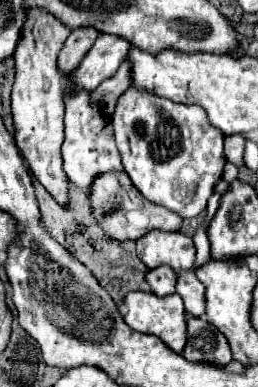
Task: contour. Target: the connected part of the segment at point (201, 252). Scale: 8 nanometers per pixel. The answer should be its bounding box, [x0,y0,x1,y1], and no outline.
[193,216,210,271]

